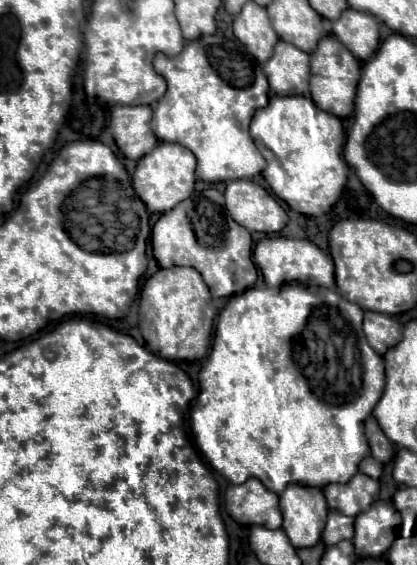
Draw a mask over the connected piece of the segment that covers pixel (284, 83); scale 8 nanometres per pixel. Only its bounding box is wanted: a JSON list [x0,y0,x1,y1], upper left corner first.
[264,40,310,96]

